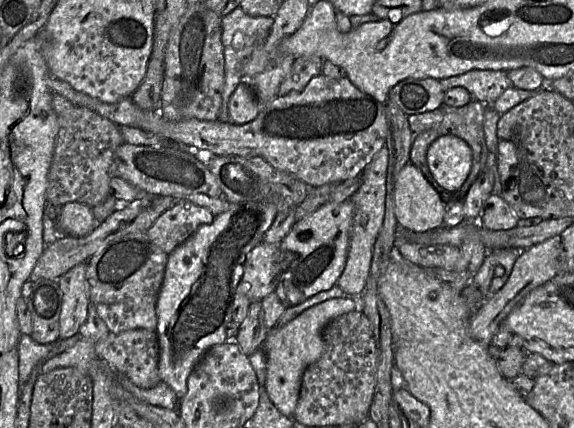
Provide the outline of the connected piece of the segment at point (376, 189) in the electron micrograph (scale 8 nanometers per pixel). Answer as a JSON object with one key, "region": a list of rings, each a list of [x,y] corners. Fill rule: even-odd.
{"region":[[[384,146],[380,151],[378,151],[372,158],[372,160],[365,166],[361,174],[359,175],[360,186],[358,190],[350,197],[350,200],[354,204],[355,214],[353,218],[353,225],[350,234],[350,243],[346,259],[345,268],[337,280],[337,284],[334,285],[331,289],[327,291],[321,291],[314,296],[310,297],[306,301],[286,308],[280,320],[278,321],[276,327],[282,326],[289,321],[293,320],[295,317],[298,317],[305,310],[320,304],[324,301],[334,298],[342,298],[345,295],[347,297],[361,297],[366,286],[367,279],[370,274],[370,268],[373,257],[374,244],[376,242],[377,236],[383,225],[385,208],[386,208],[386,178],[387,178],[387,169],[388,169],[388,150]]]}

